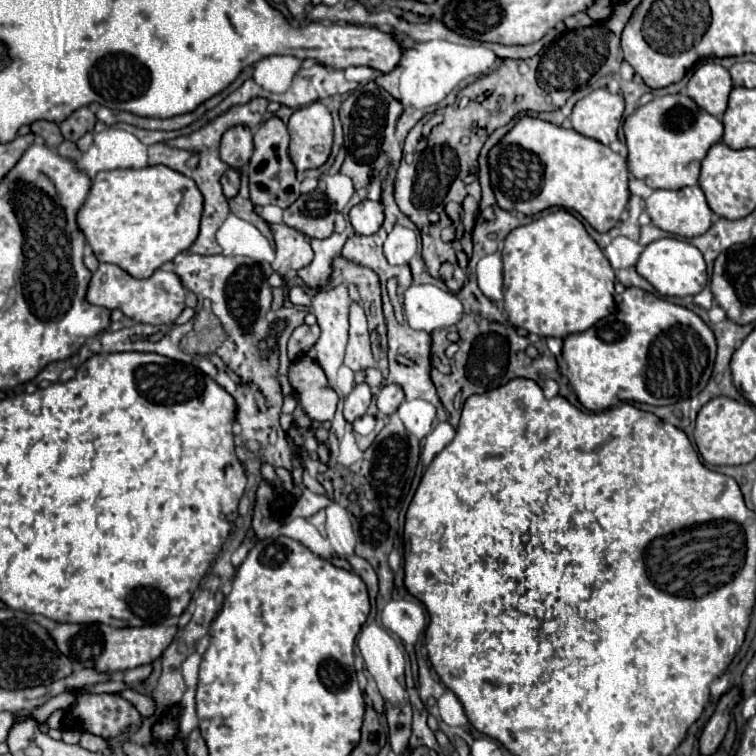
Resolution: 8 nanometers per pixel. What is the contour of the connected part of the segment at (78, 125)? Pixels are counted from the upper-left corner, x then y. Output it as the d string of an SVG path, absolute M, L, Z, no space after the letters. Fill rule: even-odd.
M82 107L82 109L76 109L66 121L60 123L60 131L64 139L78 141L84 133L94 129L94 123L96 123L96 115L88 107Z

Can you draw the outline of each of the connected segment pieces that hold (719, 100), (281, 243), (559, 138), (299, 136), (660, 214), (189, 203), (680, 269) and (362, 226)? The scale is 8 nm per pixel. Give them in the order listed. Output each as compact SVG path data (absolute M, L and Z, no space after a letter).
M714 61L700 63L686 87L686 93L710 115L722 117L728 107L728 95L732 91L732 79L728 69Z
M268 223L270 231L274 235L274 245L276 245L276 259L272 261L272 269L284 277L288 269L302 269L306 267L314 253L304 235L298 231L292 231L292 227L284 223Z
M530 115L518 119L488 151L488 167L498 207L524 215L536 215L548 207L576 211L600 233L610 231L620 221L630 197L624 157L574 129L564 129Z
M320 103L296 109L288 121L290 155L298 171L316 169L326 163L332 147L332 115Z
M698 185L678 191L656 189L646 199L646 209L652 223L668 233L696 237L712 225L712 211Z
M152 165L144 169L114 169L114 171L100 171L94 177L88 199L80 207L76 219L78 219L78 229L84 233L98 261L114 263L132 277L142 279L152 275L162 263L172 261L178 253L186 251L194 243L200 227L202 203L204 201L196 183L190 177L170 167Z
M674 237L658 239L658 241L652 241L650 245L646 245L636 263L636 271L664 297L696 295L708 283L706 263L704 263L704 257L700 255L700 251L696 247L692 247L690 243L674 239Z
M366 199L350 209L350 223L358 235L374 235L384 221L384 213L380 203Z

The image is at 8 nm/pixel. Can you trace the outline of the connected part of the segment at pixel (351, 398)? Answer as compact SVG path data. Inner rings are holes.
M366 383L354 385L354 389L350 391L350 395L344 399L344 417L346 417L346 421L352 423L358 417L362 417L368 411L370 401L372 401L370 387Z

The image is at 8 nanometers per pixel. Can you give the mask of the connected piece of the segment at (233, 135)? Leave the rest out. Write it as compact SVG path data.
M238 125L224 133L220 143L220 157L232 169L244 169L252 155L252 133L248 127Z

